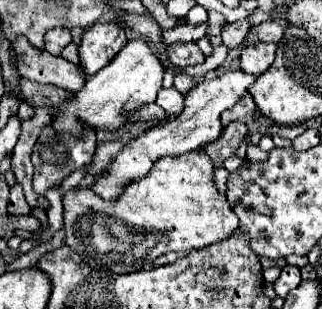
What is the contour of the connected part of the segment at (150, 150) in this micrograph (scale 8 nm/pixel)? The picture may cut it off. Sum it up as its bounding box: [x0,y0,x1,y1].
[95,69,257,199]

